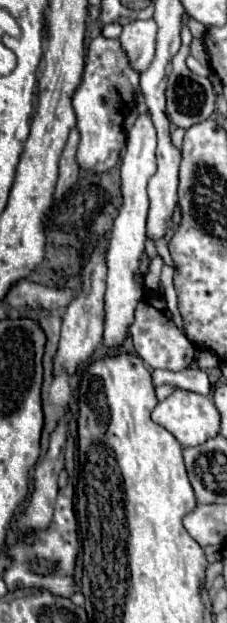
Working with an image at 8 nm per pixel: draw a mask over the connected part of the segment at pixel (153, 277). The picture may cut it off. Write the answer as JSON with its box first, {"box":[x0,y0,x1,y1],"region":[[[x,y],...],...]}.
{"box":[146,255,164,289],"region":[[[156,255],[154,261],[152,261],[152,265],[150,265],[150,273],[146,275],[146,287],[148,287],[148,289],[158,289],[158,283],[160,283],[160,269],[162,269],[162,265],[164,265],[162,257]]]}

